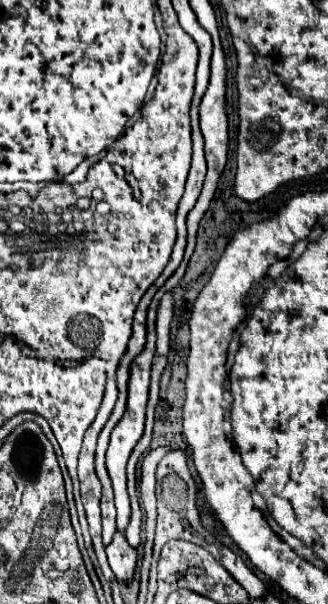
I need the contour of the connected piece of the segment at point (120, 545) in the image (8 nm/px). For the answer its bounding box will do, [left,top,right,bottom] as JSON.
[107,532,137,582]

